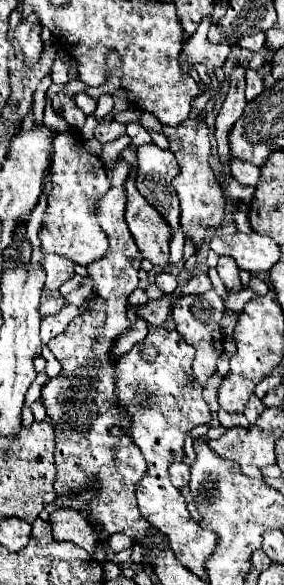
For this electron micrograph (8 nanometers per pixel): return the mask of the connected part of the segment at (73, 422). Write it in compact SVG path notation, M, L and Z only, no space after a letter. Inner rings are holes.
M121 159L113 169L107 171L111 189L97 203L97 221L109 239L109 251L93 261L87 271L95 283L95 297L87 301L91 311L75 317L67 331L47 343L55 359L63 365L63 373L55 379L49 379L43 387L43 405L47 415L53 417L53 425L57 427L57 445L55 445L55 491L57 495L67 495L79 491L87 485L89 475L99 477L99 495L91 503L89 513L97 519L97 523L109 533L123 533L135 543L141 543L149 533L149 523L139 515L135 487L145 474L146 461L138 447L129 443L129 437L113 437L109 429L117 423L129 423L129 415L117 407L115 397L115 379L113 379L113 361L109 359L109 351L113 347L115 337L129 331L131 323L127 319L127 297L137 287L137 271L141 263L141 253L133 243L129 227L125 223L125 191L123 185L131 173L131 165Z

